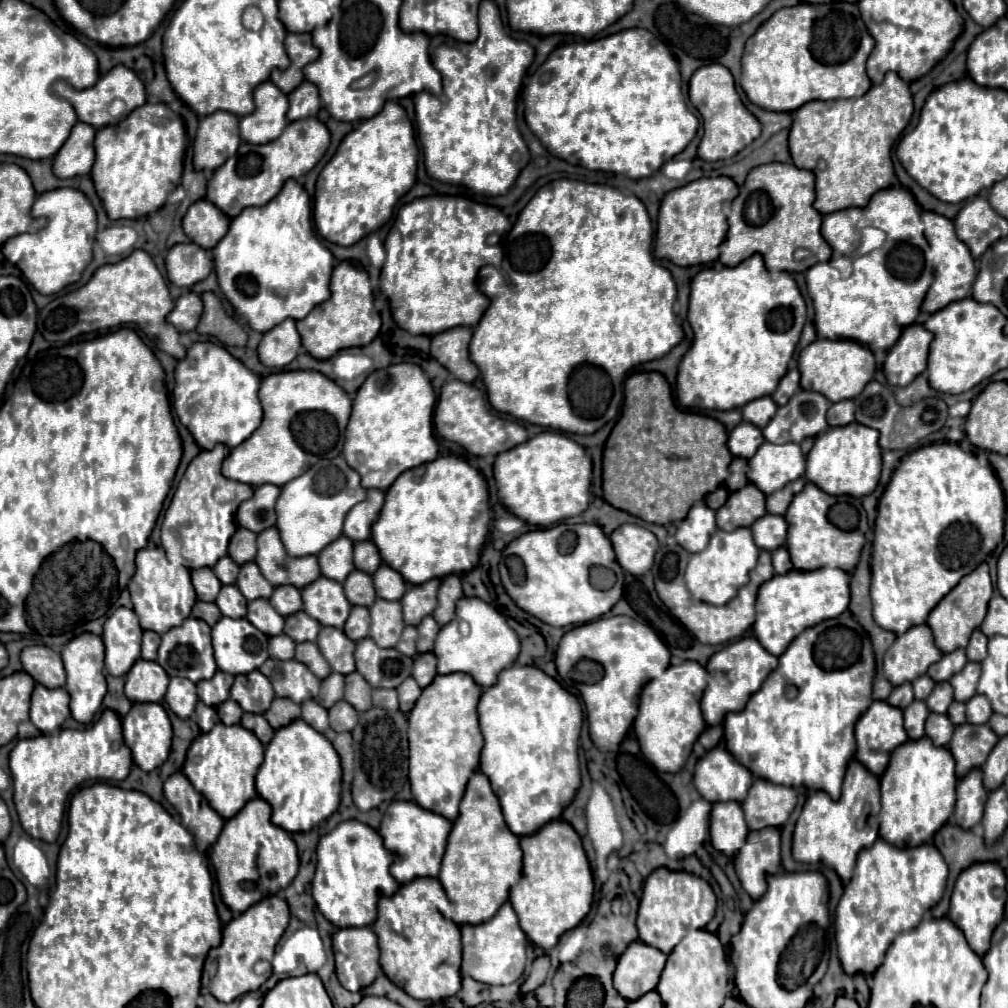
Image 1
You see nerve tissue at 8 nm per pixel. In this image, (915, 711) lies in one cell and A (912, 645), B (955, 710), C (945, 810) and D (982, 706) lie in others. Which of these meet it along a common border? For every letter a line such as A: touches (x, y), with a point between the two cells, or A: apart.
A: apart
B: apart
C: touches (916, 739)
D: apart

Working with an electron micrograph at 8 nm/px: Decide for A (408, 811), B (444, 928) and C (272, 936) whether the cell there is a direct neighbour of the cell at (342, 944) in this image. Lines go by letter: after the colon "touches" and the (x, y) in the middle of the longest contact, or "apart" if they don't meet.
A: apart
B: touches (378, 946)
C: apart

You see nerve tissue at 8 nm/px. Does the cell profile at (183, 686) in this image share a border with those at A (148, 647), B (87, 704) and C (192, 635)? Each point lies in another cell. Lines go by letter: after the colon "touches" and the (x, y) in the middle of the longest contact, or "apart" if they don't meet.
A: apart
B: apart
C: touches (184, 677)

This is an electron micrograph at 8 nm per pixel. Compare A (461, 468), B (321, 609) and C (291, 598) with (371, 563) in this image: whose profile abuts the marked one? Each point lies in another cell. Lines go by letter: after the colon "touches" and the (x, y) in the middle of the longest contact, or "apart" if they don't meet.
A: touches (378, 549)
B: apart
C: apart

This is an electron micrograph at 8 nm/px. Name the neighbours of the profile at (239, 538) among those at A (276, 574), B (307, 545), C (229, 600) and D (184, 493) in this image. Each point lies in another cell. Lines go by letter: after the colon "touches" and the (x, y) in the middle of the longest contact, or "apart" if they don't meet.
A: touches (255, 547)
B: apart
C: apart
D: touches (230, 539)

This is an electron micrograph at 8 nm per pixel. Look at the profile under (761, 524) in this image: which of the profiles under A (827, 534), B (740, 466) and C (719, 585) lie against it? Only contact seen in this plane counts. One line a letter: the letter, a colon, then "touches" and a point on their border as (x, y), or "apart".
A: touches (787, 529)
B: apart
C: touches (753, 538)

